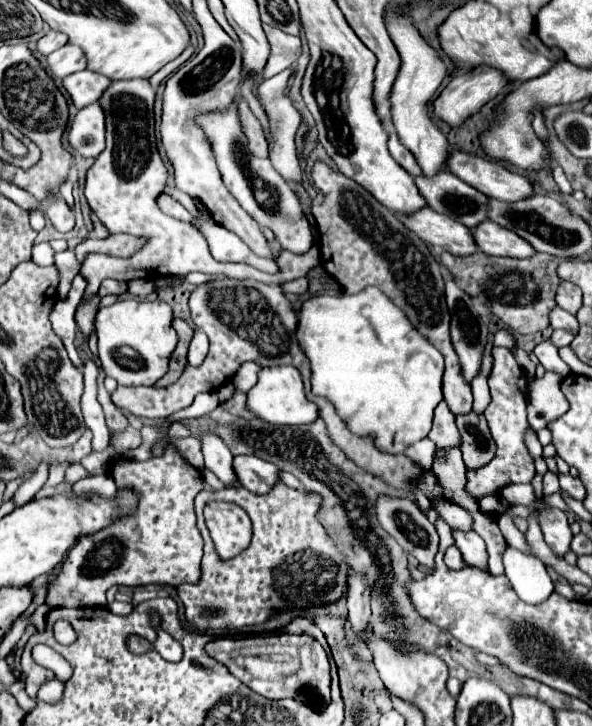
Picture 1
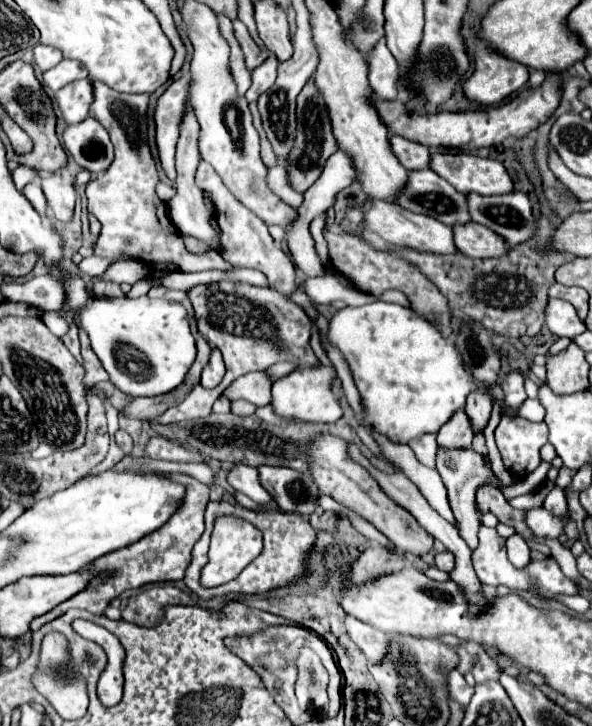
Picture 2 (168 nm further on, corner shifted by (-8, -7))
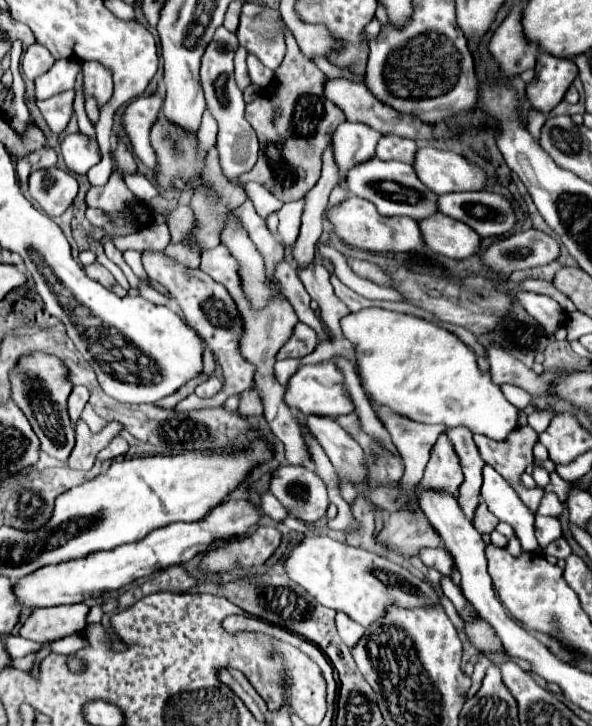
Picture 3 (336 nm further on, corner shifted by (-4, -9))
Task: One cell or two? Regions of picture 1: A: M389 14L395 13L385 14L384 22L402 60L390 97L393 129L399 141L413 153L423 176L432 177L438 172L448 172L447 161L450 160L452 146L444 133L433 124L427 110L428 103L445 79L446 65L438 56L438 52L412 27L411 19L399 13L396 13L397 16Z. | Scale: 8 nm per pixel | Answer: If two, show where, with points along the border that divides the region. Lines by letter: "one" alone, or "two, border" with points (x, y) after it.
A: one

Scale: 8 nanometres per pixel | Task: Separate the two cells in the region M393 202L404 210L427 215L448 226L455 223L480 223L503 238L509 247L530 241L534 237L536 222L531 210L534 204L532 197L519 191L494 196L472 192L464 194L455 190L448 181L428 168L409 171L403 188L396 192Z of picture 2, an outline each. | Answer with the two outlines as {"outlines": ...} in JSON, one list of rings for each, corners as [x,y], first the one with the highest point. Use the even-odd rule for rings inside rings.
{"outlines":[[[[428,168],[409,171],[403,188],[396,192],[393,202],[404,210],[427,215],[448,226],[455,223],[464,224],[470,222],[466,194],[455,190],[448,181],[445,181],[445,179],[442,179]]],[[[519,191],[494,196],[479,195],[479,193],[471,192],[466,193],[466,197],[470,222],[480,223],[484,227],[488,227],[500,238],[503,238],[509,247],[530,241],[534,237],[536,222],[531,210],[534,204],[532,197]]]]}

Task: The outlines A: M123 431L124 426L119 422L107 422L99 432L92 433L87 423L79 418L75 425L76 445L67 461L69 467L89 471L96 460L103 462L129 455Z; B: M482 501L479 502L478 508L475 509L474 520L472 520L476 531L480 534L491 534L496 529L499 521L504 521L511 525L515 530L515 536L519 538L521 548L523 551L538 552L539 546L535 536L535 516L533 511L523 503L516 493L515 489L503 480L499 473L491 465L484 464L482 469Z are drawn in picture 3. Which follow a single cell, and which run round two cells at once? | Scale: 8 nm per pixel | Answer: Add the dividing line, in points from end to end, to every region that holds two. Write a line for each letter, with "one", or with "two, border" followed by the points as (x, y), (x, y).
A: two, border (122, 433), (117, 434), (96, 455), (96, 459)
B: two, border (482, 499), (490, 510), (499, 520)

